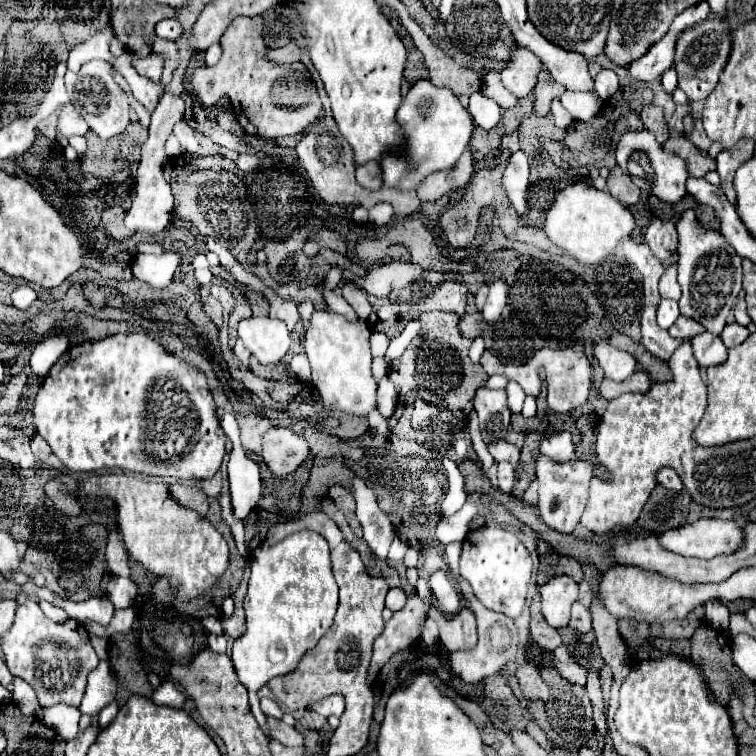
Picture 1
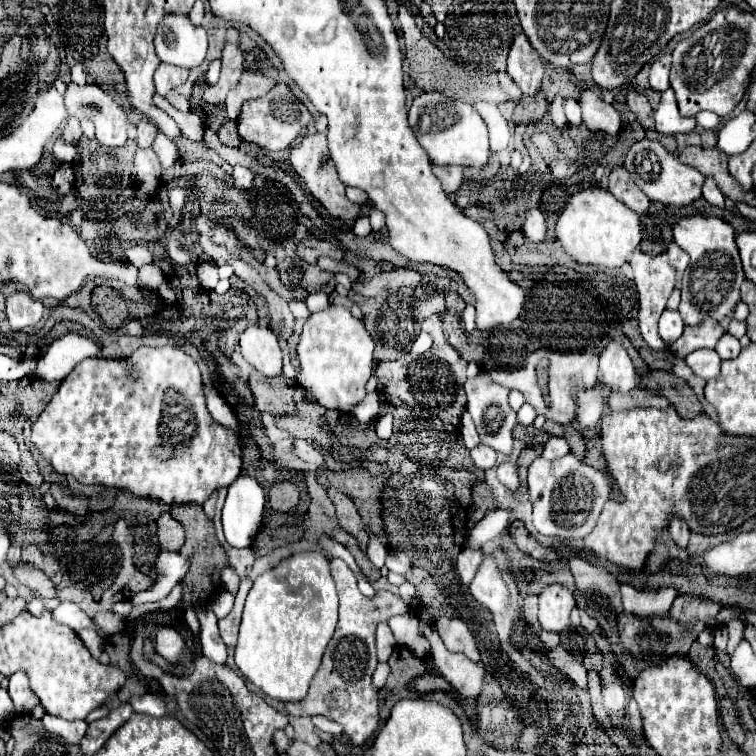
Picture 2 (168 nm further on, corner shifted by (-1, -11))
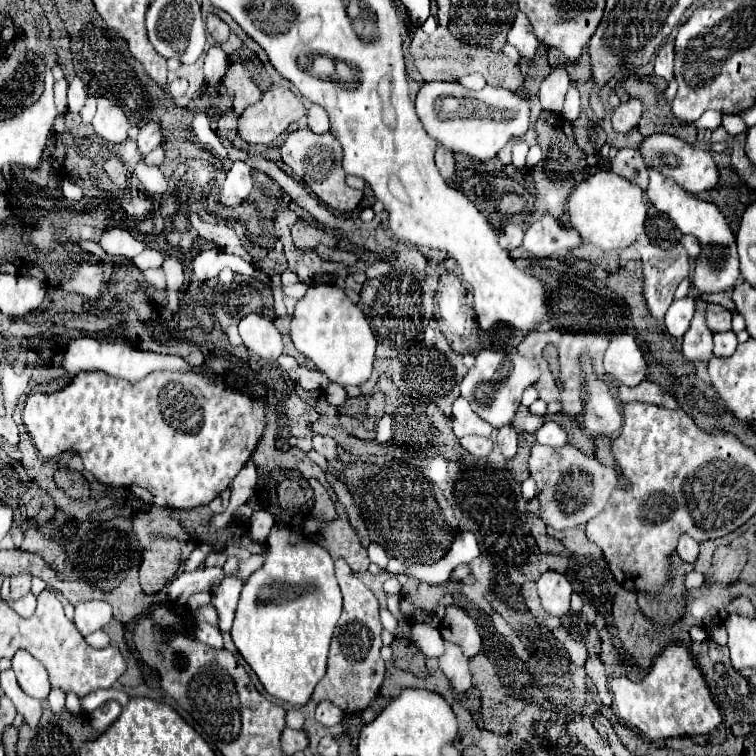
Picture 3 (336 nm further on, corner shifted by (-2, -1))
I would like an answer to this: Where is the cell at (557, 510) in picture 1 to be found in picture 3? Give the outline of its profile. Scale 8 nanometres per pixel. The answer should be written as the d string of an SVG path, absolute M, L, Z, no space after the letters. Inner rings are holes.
M540 443L532 445L530 477L536 481L540 519L556 531L586 525L588 519L596 517L606 507L608 497L618 483L618 475L614 467L602 465L596 457L588 457L572 445L564 445L558 449L544 447Z

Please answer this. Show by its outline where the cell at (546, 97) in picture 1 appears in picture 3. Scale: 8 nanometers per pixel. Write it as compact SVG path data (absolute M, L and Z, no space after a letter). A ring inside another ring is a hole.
M584 51L582 57L574 63L574 65L566 65L570 77L574 83L584 83L590 79L590 61L588 61L588 53Z

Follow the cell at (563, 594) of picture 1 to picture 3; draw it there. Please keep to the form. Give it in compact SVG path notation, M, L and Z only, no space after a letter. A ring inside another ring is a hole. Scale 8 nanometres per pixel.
M546 571L540 575L536 585L538 585L538 595L542 601L542 607L548 615L562 617L570 611L572 585L568 583L568 579L562 573Z

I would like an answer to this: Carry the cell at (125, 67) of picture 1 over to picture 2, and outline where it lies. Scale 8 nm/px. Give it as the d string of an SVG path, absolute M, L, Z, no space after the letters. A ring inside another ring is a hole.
M143 117L143 119L139 121L139 125L137 125L137 145L139 145L141 149L151 147L153 141L155 141L155 135L157 135L155 123Z

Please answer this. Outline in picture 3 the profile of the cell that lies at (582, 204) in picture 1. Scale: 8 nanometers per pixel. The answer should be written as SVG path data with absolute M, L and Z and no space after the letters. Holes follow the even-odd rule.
M598 171L578 183L568 197L568 217L572 229L576 229L582 237L582 243L590 243L602 251L624 249L636 241L640 233L644 233L646 221L646 195L638 185L624 181L624 177L616 177L612 171Z

